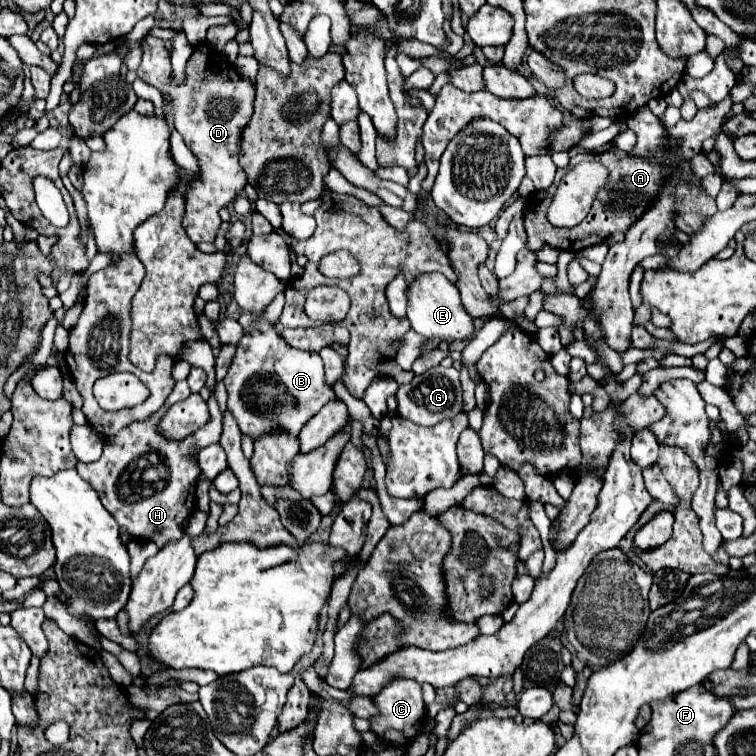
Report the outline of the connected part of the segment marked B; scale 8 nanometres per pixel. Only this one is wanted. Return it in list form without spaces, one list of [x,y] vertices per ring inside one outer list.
[[[255,315],[253,325],[243,331],[245,335],[237,343],[237,353],[225,377],[229,395],[227,409],[237,419],[241,433],[251,439],[275,427],[283,427],[291,435],[297,435],[327,401],[335,399],[333,389],[325,385],[319,353],[293,349],[285,343],[277,327],[261,315]]]

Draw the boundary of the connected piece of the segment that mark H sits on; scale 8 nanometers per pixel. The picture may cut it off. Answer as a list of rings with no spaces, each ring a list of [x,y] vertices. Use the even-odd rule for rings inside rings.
[[[149,417],[145,421],[133,421],[129,427],[121,429],[119,433],[105,439],[103,455],[93,463],[77,463],[77,473],[97,491],[103,507],[115,517],[115,521],[127,529],[135,537],[147,537],[163,549],[167,543],[175,543],[183,537],[181,523],[189,517],[191,509],[195,507],[195,483],[201,475],[197,461],[189,457],[193,441],[195,453],[201,447],[219,441],[221,433],[195,433],[181,443],[169,443],[165,437],[157,433],[159,417]],[[149,453],[157,453],[163,457],[163,465],[167,469],[167,481],[161,491],[157,485],[133,485],[133,467],[137,461]]]

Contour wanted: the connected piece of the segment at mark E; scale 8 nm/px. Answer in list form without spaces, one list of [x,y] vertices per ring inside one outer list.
[[[425,273],[421,279],[409,287],[409,303],[407,303],[407,319],[411,321],[411,329],[427,339],[441,339],[445,343],[469,341],[475,333],[473,317],[465,311],[457,287],[441,273]]]

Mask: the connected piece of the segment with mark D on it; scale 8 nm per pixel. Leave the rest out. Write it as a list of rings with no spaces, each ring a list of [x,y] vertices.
[[[143,39],[143,61],[137,75],[149,85],[157,87],[163,95],[163,111],[171,105],[175,129],[183,135],[185,145],[199,161],[201,175],[195,179],[187,193],[187,209],[183,215],[183,229],[187,237],[197,245],[201,241],[213,243],[221,225],[219,209],[235,201],[239,191],[247,185],[247,175],[239,165],[239,141],[241,129],[251,121],[255,85],[251,79],[237,73],[231,63],[219,63],[219,53],[207,45],[195,47],[187,61],[185,81],[177,83],[171,75],[171,61],[167,61],[167,49],[161,39]]]

